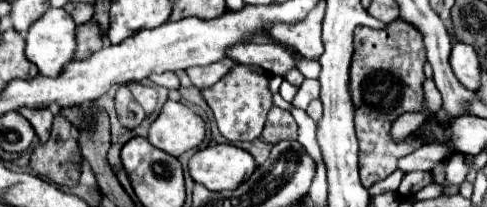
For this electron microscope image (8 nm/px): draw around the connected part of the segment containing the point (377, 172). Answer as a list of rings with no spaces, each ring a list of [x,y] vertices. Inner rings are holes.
[[[397,19],[387,29],[375,31],[369,27],[355,29],[355,51],[351,59],[349,89],[355,105],[355,131],[359,139],[359,175],[361,183],[369,189],[375,181],[389,177],[397,169],[397,161],[423,145],[419,137],[423,125],[405,141],[395,143],[389,137],[393,121],[403,113],[423,113],[423,65],[425,65],[423,37],[413,25]]]

